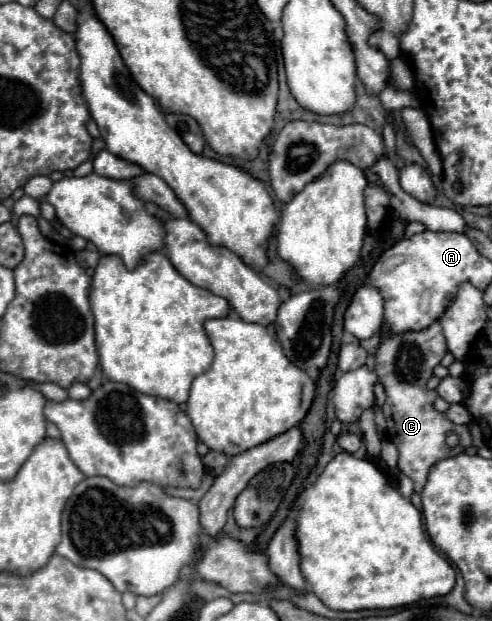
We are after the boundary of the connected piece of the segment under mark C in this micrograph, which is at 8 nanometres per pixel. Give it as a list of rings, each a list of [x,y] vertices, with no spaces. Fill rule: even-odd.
[[[434,321],[424,331],[404,331],[404,333],[392,333],[386,329],[378,349],[376,349],[376,373],[380,377],[380,383],[386,389],[386,405],[384,405],[384,417],[388,421],[386,437],[396,445],[400,459],[398,467],[404,475],[408,475],[414,481],[414,491],[420,493],[430,467],[446,457],[464,453],[470,445],[470,433],[466,425],[454,425],[444,417],[444,413],[438,413],[432,403],[438,397],[436,391],[426,389],[426,381],[432,377],[432,369],[440,363],[442,355],[446,353],[446,339],[442,333],[442,327],[438,321]],[[448,431],[456,431],[460,437],[458,447],[448,447],[446,437]]]

